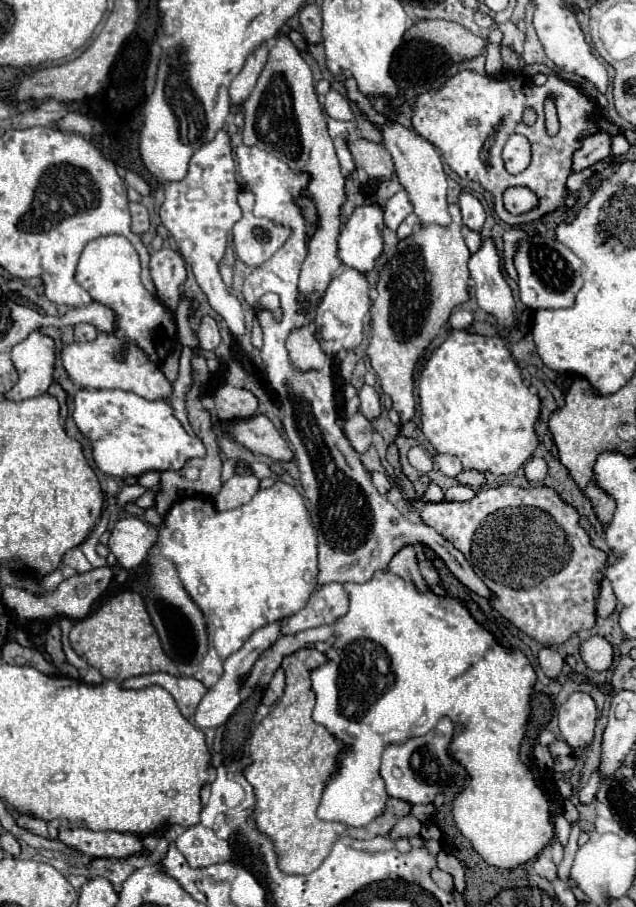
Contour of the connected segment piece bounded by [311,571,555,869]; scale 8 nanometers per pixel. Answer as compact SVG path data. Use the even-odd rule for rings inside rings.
M375 573L367 583L345 583L349 611L335 623L335 643L325 653L331 663L311 671L317 703L313 719L345 741L351 751L339 759L339 769L325 785L317 817L339 821L349 827L363 827L381 815L389 795L379 777L379 763L385 743L401 743L425 735L441 717L449 717L463 729L449 745L451 757L469 773L465 787L453 801L453 817L459 831L471 841L473 849L493 867L513 869L523 865L555 839L549 801L537 787L533 773L519 758L521 741L531 719L531 693L537 675L523 651L503 647L491 631L479 625L467 605L451 595L417 591L413 583L393 573Z

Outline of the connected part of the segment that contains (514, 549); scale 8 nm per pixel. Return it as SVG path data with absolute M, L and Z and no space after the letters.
M499 485L479 491L471 501L427 503L421 511L421 519L425 525L431 525L437 533L447 537L465 555L473 571L495 593L491 607L535 641L543 645L561 645L573 633L595 627L597 583L593 577L597 571L607 569L607 553L593 547L589 533L579 523L577 509L563 501L555 489L545 485L531 489Z

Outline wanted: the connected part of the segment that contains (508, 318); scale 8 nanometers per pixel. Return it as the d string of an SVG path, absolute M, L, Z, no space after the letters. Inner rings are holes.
M483 239L477 253L469 259L471 279L477 289L477 303L481 309L497 317L499 325L515 325L515 301L509 283L501 271L501 257L493 239Z

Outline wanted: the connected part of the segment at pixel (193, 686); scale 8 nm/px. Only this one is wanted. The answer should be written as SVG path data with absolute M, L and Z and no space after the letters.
M149 673L149 675L139 675L139 677L129 677L121 683L121 687L135 689L135 691L143 687L151 687L151 685L159 685L167 689L173 695L173 699L177 701L179 711L185 717L193 717L197 703L201 701L201 697L207 691L207 687L195 677L185 677L185 675L173 677L169 673Z

